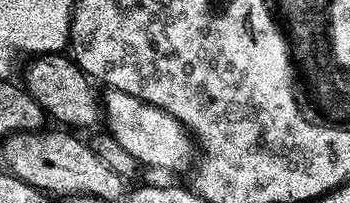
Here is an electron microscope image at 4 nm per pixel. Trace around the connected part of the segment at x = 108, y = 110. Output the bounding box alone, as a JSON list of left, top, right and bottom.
[103,89,195,170]

